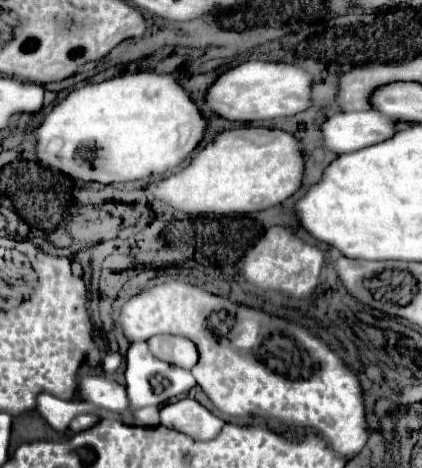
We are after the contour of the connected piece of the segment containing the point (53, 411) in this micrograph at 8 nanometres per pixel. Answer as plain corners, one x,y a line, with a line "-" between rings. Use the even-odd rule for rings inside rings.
41,392
37,396
37,412
49,422
49,426
57,432
63,432
69,428
69,422
77,416
77,414
85,414
85,412
99,412
101,416
109,416
105,410
91,406
91,404
83,404
79,400
61,400
53,394

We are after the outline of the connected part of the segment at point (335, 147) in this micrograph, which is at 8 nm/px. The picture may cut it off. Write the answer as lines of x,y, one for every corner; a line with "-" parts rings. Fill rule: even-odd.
341,112
327,118
319,132
325,148
335,154
355,152
375,142
383,142
395,134
395,120
379,112

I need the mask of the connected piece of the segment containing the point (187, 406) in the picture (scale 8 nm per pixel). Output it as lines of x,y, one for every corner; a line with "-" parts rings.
181,398
179,402
171,402
161,408
161,424
189,434
195,440
213,440
225,422
203,408
197,400

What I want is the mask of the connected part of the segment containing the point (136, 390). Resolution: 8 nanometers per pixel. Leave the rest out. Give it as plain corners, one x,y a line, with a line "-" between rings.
135,342
127,350
127,370
125,370
125,380
127,380
127,398
129,398
129,408
121,414
123,420
133,420
133,414
139,408
145,406
155,406
155,404
165,404
171,398
187,392
189,388
195,386
195,378
191,376
189,370
183,370
179,366
171,366
167,362
157,360
149,348
147,342

